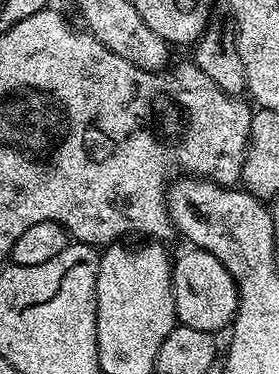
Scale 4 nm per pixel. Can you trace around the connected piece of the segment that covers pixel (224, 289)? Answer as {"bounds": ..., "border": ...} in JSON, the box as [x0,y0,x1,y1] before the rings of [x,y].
{"bounds":[173,249,237,333],"border":[[[188,249],[173,259],[173,296],[180,326],[220,333],[237,315],[237,286],[231,273],[211,253]]]}

